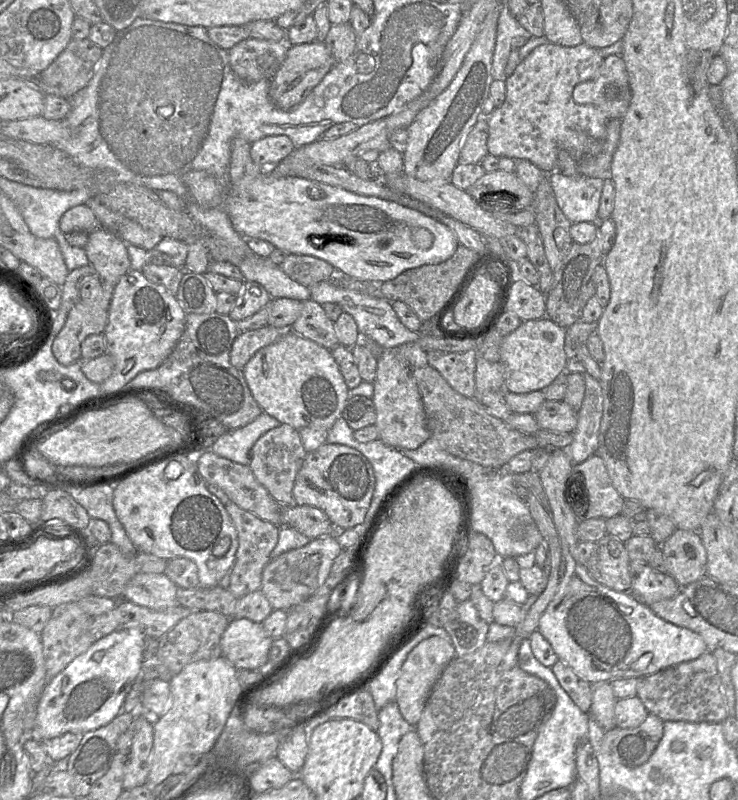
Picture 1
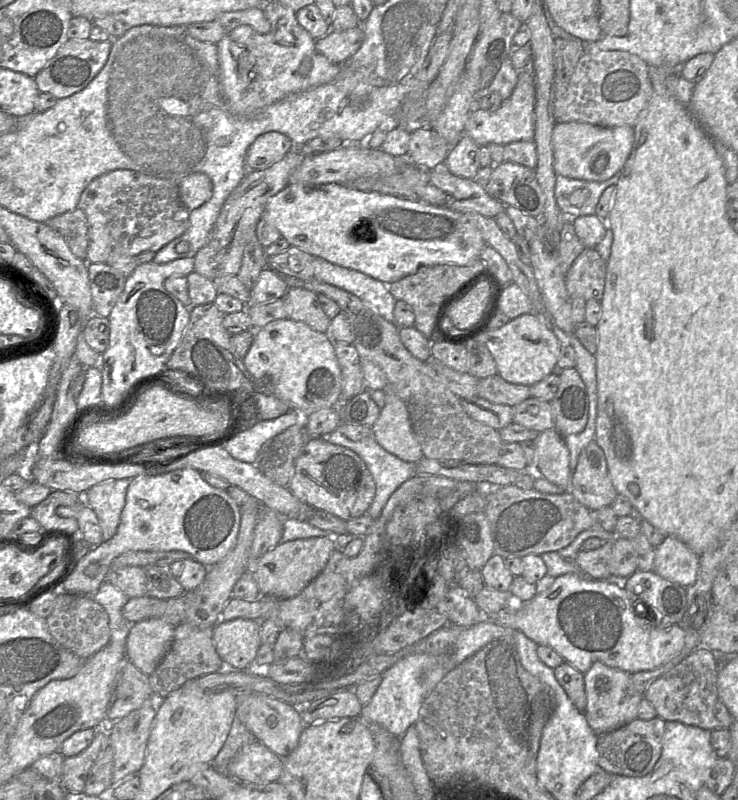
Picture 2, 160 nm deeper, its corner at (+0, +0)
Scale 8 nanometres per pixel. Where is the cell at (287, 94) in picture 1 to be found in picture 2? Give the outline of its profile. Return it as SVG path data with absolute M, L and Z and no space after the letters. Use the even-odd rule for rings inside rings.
M361 26L337 32L331 30L324 37L316 40L316 51L334 64L343 64L360 48L364 39Z

